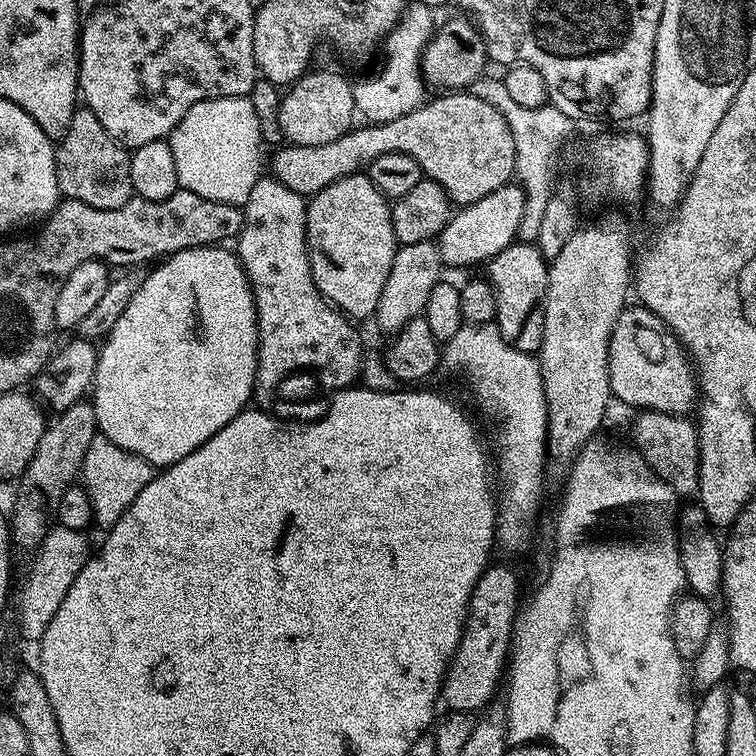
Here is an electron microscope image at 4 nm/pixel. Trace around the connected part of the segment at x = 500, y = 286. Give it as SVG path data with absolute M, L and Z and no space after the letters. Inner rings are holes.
M513 242L486 264L486 279L491 284L496 299L495 331L500 333L500 339L525 354L539 353L542 346L548 266L549 261L545 260L535 243L519 242Z

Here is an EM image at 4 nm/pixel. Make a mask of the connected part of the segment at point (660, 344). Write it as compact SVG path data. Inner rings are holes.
M643 304L626 306L610 334L608 373L613 397L635 410L684 416L698 400L698 376L680 339Z

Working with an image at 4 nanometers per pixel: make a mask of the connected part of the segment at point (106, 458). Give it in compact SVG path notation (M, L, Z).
M99 434L94 437L90 442L90 450L86 450L86 458L82 462L79 474L84 493L90 498L93 521L97 525L100 523L101 529L113 528L118 518L126 514L130 502L134 502L134 498L138 498L142 490L146 490L156 473L157 469L146 458L130 450L122 450L122 446L114 446L110 438Z

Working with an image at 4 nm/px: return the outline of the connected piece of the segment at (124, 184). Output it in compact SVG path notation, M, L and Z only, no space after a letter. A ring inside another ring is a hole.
M87 106L77 107L74 118L70 118L70 130L55 145L56 177L61 197L86 202L102 210L121 208L126 201L133 199L130 182L130 152L106 134L102 122L94 118Z

